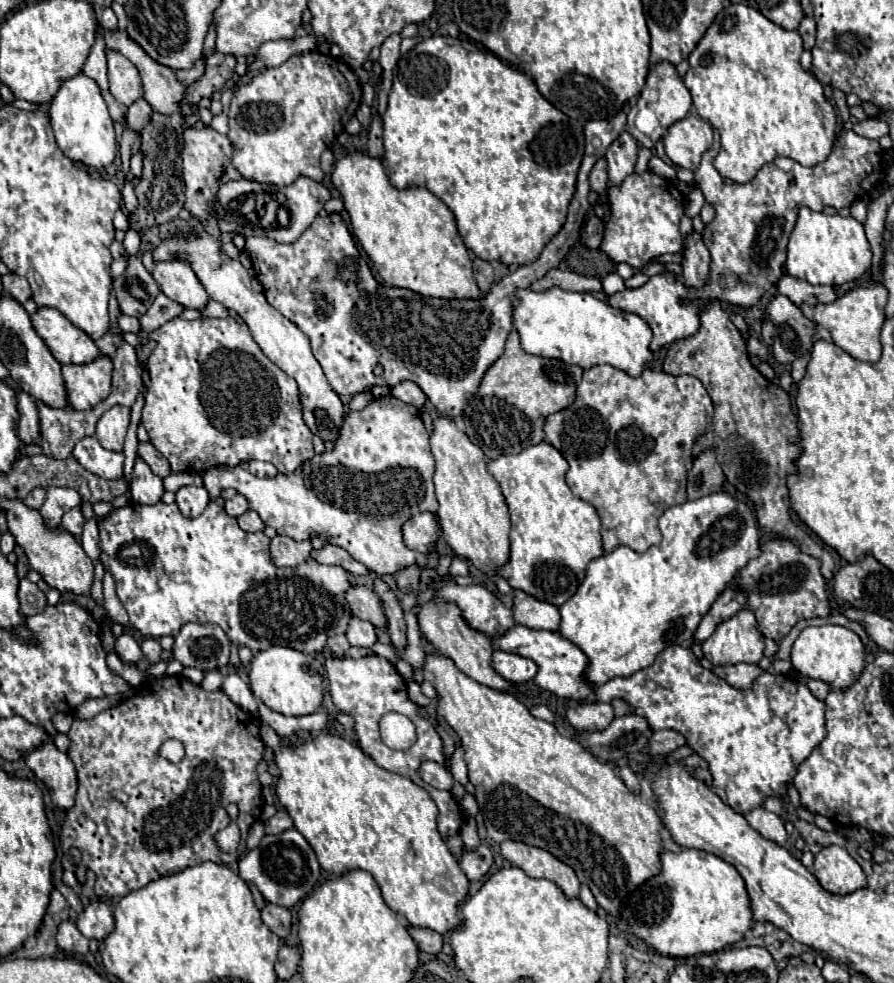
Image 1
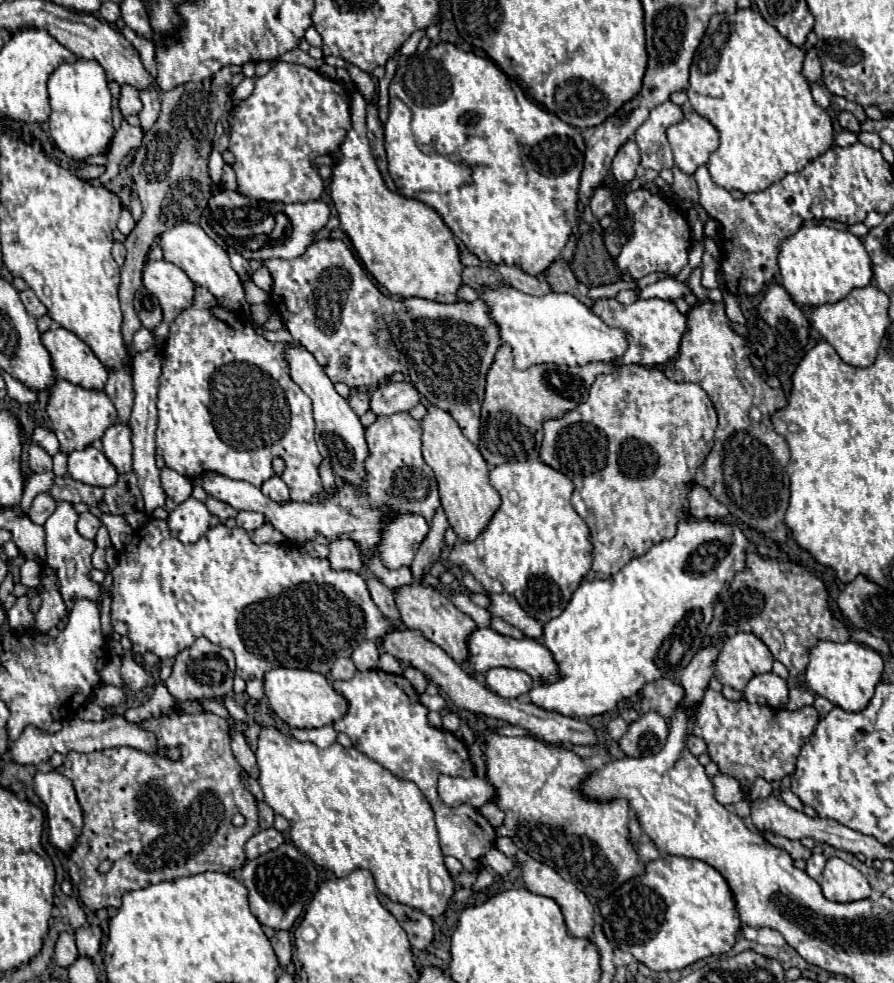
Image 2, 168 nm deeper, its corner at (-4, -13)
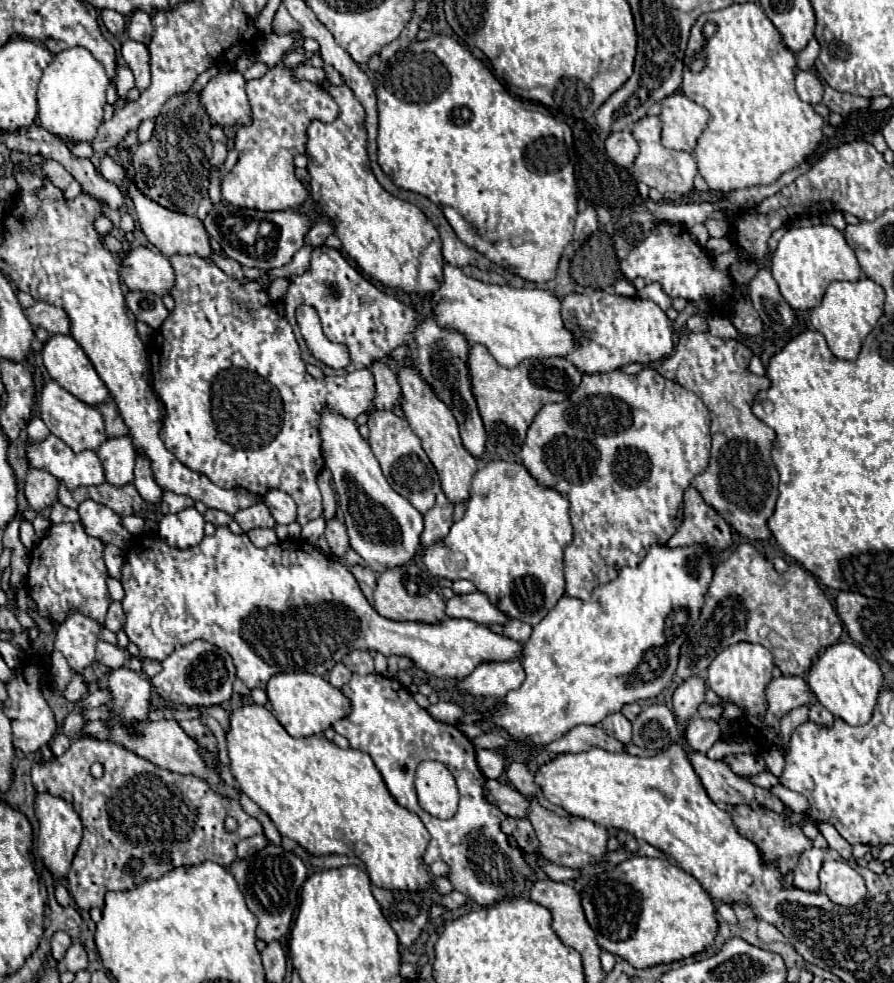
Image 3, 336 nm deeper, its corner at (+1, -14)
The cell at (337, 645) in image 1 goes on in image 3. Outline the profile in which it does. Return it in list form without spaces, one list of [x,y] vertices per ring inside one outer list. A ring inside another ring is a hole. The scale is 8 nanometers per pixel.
[[[337,663],[333,669],[331,669],[331,673],[329,673],[329,683],[333,685],[333,687],[343,687],[347,681],[351,679],[351,671],[343,665],[343,663]]]

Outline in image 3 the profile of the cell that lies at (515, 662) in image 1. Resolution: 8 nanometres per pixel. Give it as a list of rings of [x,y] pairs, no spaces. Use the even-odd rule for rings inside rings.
[[[519,659],[511,661],[487,661],[475,667],[471,675],[461,679],[455,689],[471,697],[501,699],[513,689],[519,689],[525,679]]]

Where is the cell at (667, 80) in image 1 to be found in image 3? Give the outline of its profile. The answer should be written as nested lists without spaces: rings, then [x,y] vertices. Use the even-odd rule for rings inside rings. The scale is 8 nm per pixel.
[[[645,117],[645,119],[637,121],[635,127],[633,127],[633,137],[639,141],[639,149],[641,149],[637,159],[635,159],[635,165],[633,165],[633,171],[635,171],[639,181],[643,181],[649,187],[655,187],[661,193],[675,191],[675,193],[685,195],[693,189],[693,179],[697,175],[697,161],[695,159],[685,159],[685,153],[665,149],[661,145],[659,117]]]

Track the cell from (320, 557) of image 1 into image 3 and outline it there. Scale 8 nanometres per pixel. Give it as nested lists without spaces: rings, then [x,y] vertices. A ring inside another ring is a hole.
[[[333,517],[333,519],[327,521],[325,537],[327,537],[327,543],[329,543],[333,555],[335,557],[343,557],[343,553],[349,549],[349,539],[347,539],[345,525],[337,517]]]

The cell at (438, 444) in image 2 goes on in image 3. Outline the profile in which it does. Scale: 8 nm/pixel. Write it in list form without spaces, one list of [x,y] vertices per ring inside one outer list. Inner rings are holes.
[[[401,365],[397,371],[397,381],[401,385],[401,409],[405,413],[405,419],[409,421],[411,431],[421,439],[421,445],[425,453],[429,455],[431,463],[435,465],[443,493],[453,503],[469,499],[469,487],[471,479],[477,471],[477,459],[463,447],[459,437],[457,421],[451,413],[451,409],[435,395],[435,391],[419,377],[419,371],[413,365]]]

